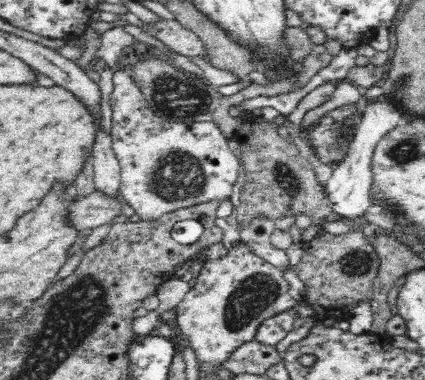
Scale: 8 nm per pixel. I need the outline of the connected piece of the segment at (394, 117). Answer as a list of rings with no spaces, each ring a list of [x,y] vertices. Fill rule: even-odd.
[[[390,101],[375,102],[365,107],[358,132],[344,162],[333,170],[332,176],[326,183],[330,209],[341,218],[359,221],[365,218],[365,213],[374,210],[372,200],[372,185],[374,173],[372,170],[372,157],[377,144],[385,135],[396,127],[405,125],[409,117],[403,115]]]

